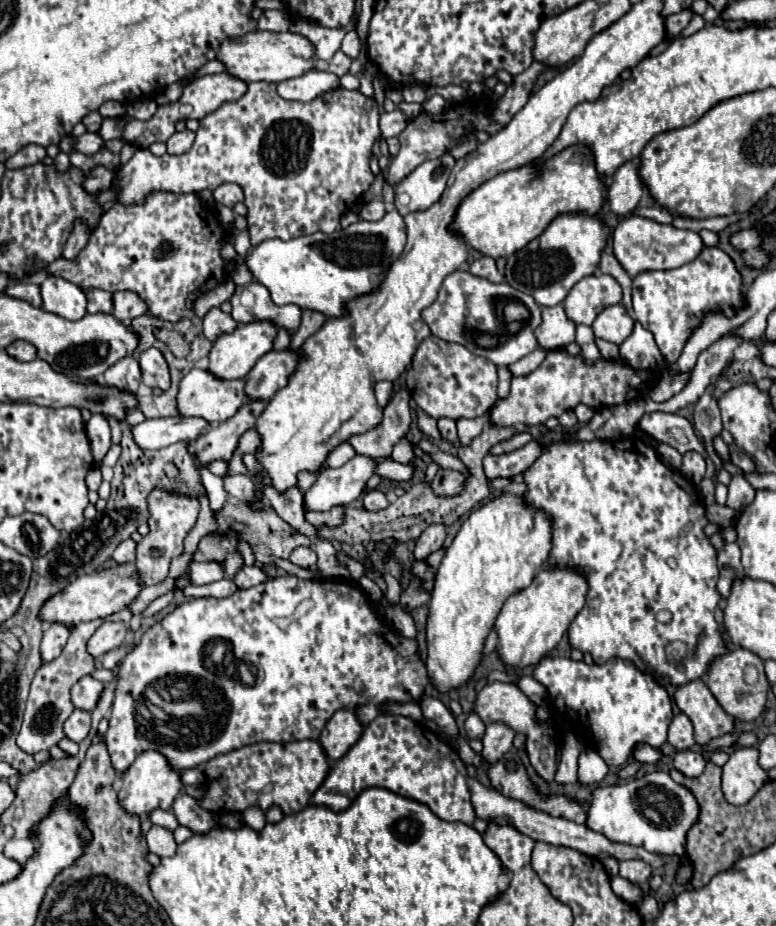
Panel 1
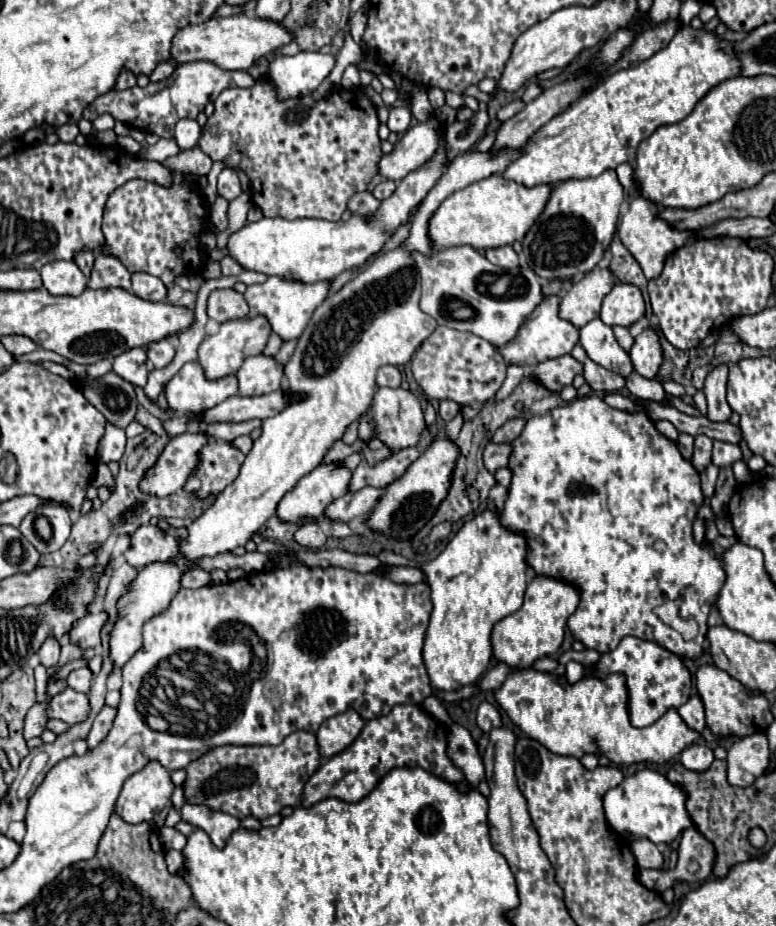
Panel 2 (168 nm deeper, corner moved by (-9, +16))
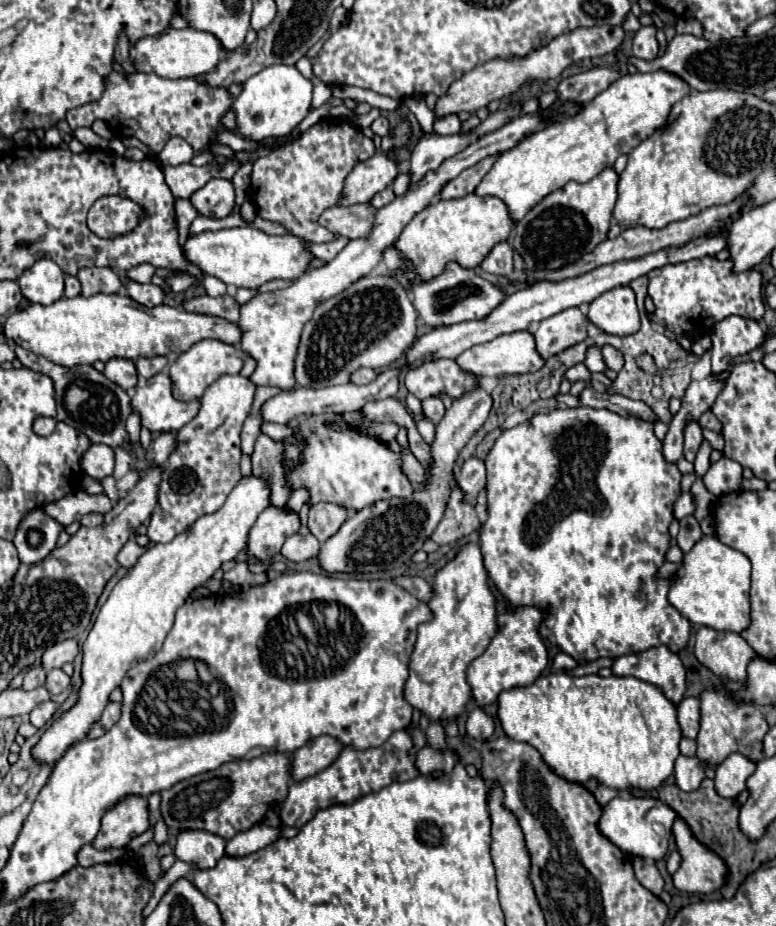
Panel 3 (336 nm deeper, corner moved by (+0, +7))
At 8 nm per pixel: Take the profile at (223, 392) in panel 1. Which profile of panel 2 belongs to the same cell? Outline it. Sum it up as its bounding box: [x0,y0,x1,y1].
[167,362,239,414]

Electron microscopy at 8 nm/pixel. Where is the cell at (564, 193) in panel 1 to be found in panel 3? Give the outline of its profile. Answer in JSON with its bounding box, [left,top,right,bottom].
[394,193,514,283]

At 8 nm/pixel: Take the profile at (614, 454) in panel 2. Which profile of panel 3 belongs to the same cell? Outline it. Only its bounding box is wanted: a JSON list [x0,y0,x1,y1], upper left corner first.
[480,407,690,663]

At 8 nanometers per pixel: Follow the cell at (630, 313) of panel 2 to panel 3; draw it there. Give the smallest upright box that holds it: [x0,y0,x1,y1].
[588,285,640,337]

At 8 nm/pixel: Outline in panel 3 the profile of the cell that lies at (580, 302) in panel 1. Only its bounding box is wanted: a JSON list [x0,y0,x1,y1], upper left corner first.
[534,309,586,359]

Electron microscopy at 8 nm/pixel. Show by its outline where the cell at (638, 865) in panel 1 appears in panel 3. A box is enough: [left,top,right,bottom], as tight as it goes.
[634,857,664,895]

